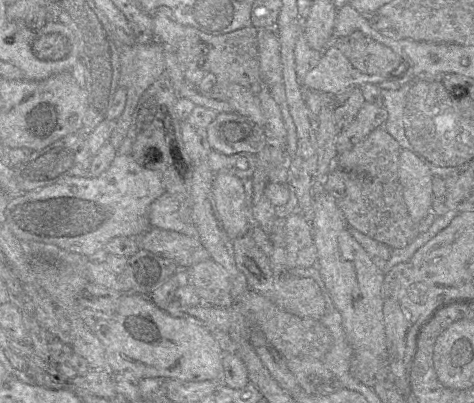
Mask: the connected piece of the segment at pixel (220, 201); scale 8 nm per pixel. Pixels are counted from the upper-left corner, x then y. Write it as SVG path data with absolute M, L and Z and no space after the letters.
M216 173L212 182L213 209L222 230L230 240L246 234L253 226L249 209L245 204L246 194L242 179L229 173Z

